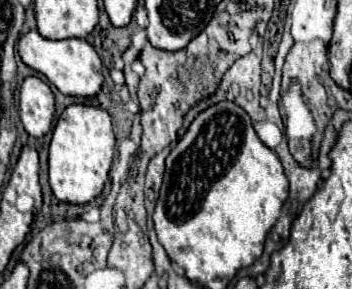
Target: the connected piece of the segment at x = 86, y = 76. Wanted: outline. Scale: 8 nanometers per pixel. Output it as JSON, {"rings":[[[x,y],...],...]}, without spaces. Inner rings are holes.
{"rings":[[[31,29],[25,35],[21,35],[17,49],[19,49],[19,55],[21,55],[25,65],[43,73],[65,95],[93,97],[101,89],[101,83],[103,83],[103,71],[101,69],[103,69],[103,65],[101,65],[97,51],[93,49],[93,45],[89,45],[85,39],[71,37],[71,39],[51,41],[51,39],[41,37],[39,31]]]}

